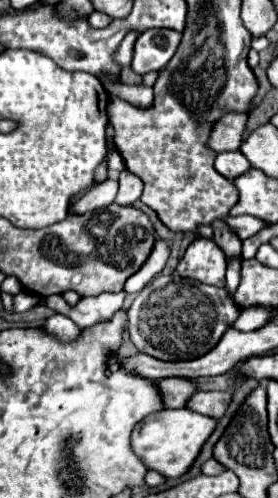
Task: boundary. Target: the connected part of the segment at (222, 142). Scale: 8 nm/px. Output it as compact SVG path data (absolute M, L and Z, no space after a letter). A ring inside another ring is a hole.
M227 112L213 124L207 144L213 152L225 152L225 150L239 150L241 146L241 134L245 128L247 114L245 112Z

